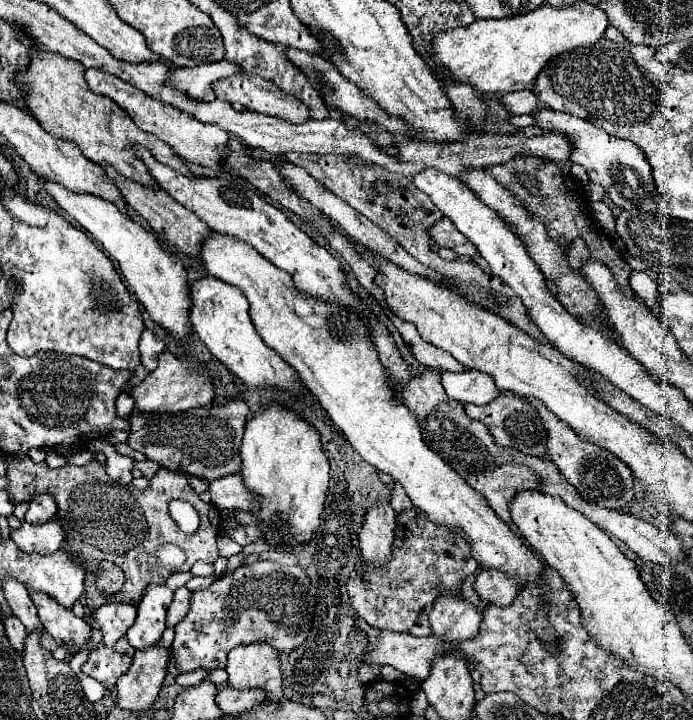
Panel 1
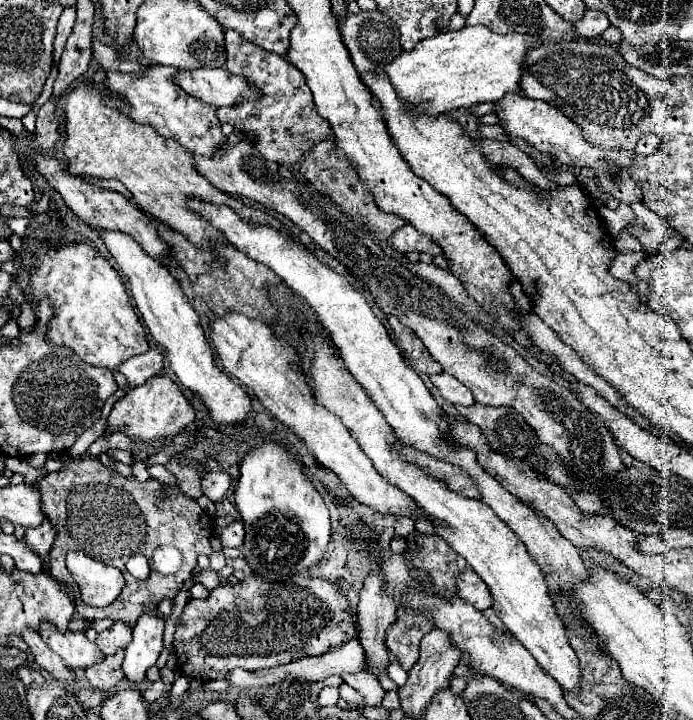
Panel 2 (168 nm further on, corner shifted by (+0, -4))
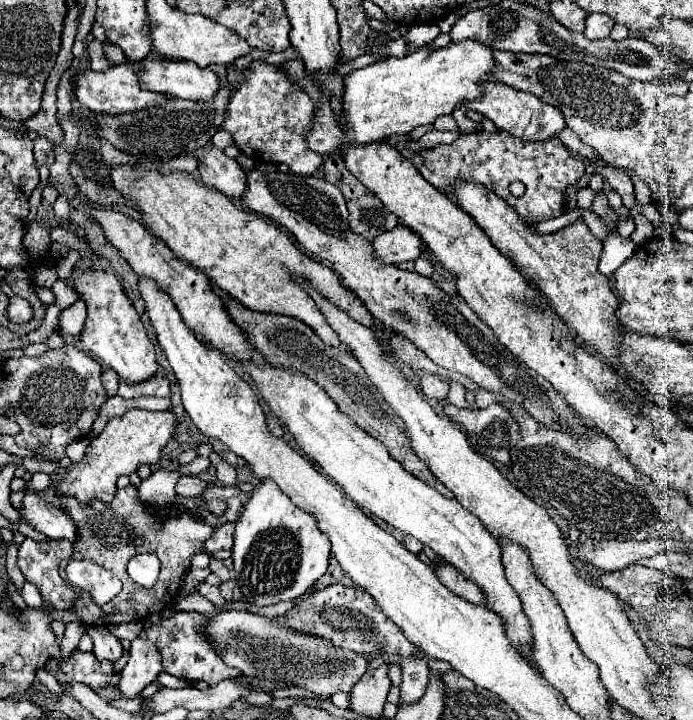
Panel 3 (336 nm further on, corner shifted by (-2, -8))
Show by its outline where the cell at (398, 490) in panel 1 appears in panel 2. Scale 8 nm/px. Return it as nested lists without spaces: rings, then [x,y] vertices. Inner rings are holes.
[[[398,518],[396,520],[396,534],[402,538],[408,538],[414,534],[414,522],[410,518]]]

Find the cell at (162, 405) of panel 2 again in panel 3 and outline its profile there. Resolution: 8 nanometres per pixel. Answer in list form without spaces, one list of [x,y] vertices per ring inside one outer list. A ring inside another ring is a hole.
[[[132,408],[120,418],[110,418],[104,432],[98,438],[94,438],[86,448],[82,462],[72,464],[68,468],[66,476],[56,486],[56,492],[74,496],[80,502],[88,502],[90,498],[100,498],[104,502],[110,502],[116,492],[118,476],[136,472],[138,464],[158,462],[162,448],[174,436],[176,428],[178,428],[178,420],[172,410],[148,412],[148,410]]]

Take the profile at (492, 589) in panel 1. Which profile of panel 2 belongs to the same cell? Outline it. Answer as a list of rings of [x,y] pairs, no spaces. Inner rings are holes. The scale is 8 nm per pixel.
[[[466,568],[466,572],[460,572],[460,576],[456,576],[456,590],[458,596],[470,602],[476,610],[486,610],[492,606],[492,596],[488,586],[472,568]]]

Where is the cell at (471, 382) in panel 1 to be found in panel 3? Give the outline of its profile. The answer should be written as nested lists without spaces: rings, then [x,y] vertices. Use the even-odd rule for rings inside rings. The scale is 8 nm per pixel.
[[[424,374],[420,378],[420,386],[422,386],[422,392],[430,398],[436,398],[436,400],[444,400],[448,398],[448,392],[450,392],[450,384],[446,380],[440,380],[438,376],[434,374]]]

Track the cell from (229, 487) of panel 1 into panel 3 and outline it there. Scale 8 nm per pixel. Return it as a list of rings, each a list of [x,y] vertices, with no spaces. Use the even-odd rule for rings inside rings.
[[[182,476],[178,480],[178,496],[188,496],[188,498],[196,498],[202,496],[212,484],[208,484],[204,478],[200,476]]]

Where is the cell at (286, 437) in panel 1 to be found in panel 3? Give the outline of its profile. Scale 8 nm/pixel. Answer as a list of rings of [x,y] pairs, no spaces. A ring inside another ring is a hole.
[[[260,480],[252,488],[234,532],[232,560],[244,600],[256,606],[296,600],[324,576],[328,558],[330,540],[318,528],[318,520],[310,512],[292,504],[272,480]]]

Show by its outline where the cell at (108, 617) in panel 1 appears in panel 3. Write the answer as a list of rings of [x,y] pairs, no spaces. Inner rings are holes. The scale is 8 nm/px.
[[[90,626],[88,634],[94,640],[94,656],[98,660],[116,662],[124,654],[120,640],[106,626]]]

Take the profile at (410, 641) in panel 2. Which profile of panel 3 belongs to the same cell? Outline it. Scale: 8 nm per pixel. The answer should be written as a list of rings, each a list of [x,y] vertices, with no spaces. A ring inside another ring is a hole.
[[[420,650],[414,658],[400,658],[398,664],[402,668],[402,684],[400,684],[400,702],[414,702],[424,694],[428,682],[428,656]]]

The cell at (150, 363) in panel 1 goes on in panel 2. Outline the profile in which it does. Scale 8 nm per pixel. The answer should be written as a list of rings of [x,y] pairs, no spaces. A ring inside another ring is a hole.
[[[150,348],[148,352],[126,360],[124,364],[120,364],[118,372],[124,374],[124,378],[128,380],[130,388],[136,388],[138,384],[148,382],[150,378],[162,374],[162,366],[164,366],[164,358],[158,350]]]

